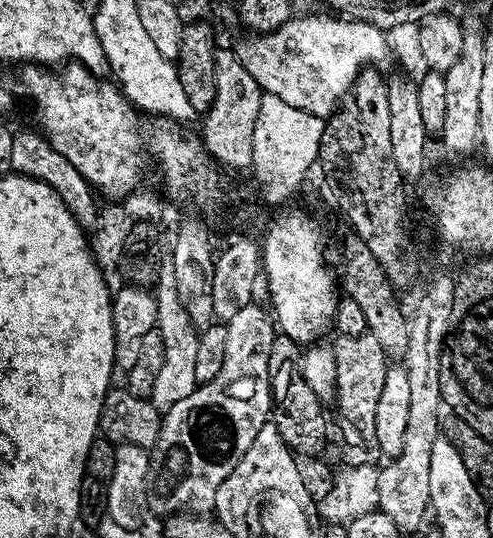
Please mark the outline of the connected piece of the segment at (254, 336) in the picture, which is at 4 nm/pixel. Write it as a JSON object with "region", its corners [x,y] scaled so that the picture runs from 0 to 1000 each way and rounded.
{"region":[[[519,561],[487,574],[460,600],[460,658],[444,701],[410,712],[371,745],[355,745],[347,760],[333,766],[327,803],[306,835],[306,881],[302,887],[302,948],[314,959],[341,961],[359,952],[424,954],[436,944],[436,924],[444,901],[485,864],[493,842],[509,835],[517,805],[548,784],[554,755],[554,708],[546,673],[558,667],[558,600],[548,580],[521,571]]]}

